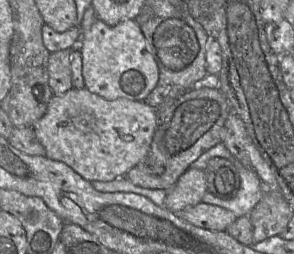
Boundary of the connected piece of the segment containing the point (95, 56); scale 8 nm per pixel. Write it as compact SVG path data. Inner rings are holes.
M100 19L85 31L75 49L82 54L85 88L104 99L125 98L145 101L159 79L157 63L148 50L146 39L134 19L109 26Z

